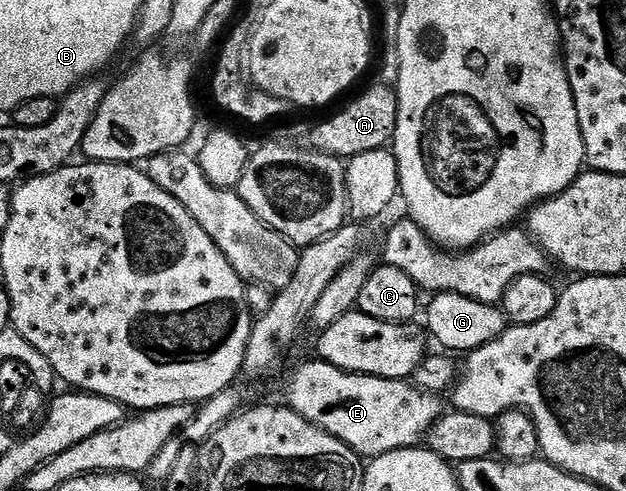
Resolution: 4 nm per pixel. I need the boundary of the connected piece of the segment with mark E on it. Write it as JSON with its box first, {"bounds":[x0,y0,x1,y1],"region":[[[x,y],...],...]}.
{"bounds":[286,359,445,459],"region":[[[312,359],[291,377],[286,404],[309,423],[345,443],[363,459],[389,451],[416,448],[445,412],[440,398],[421,391],[410,380],[394,381],[346,373],[329,363]]]}

